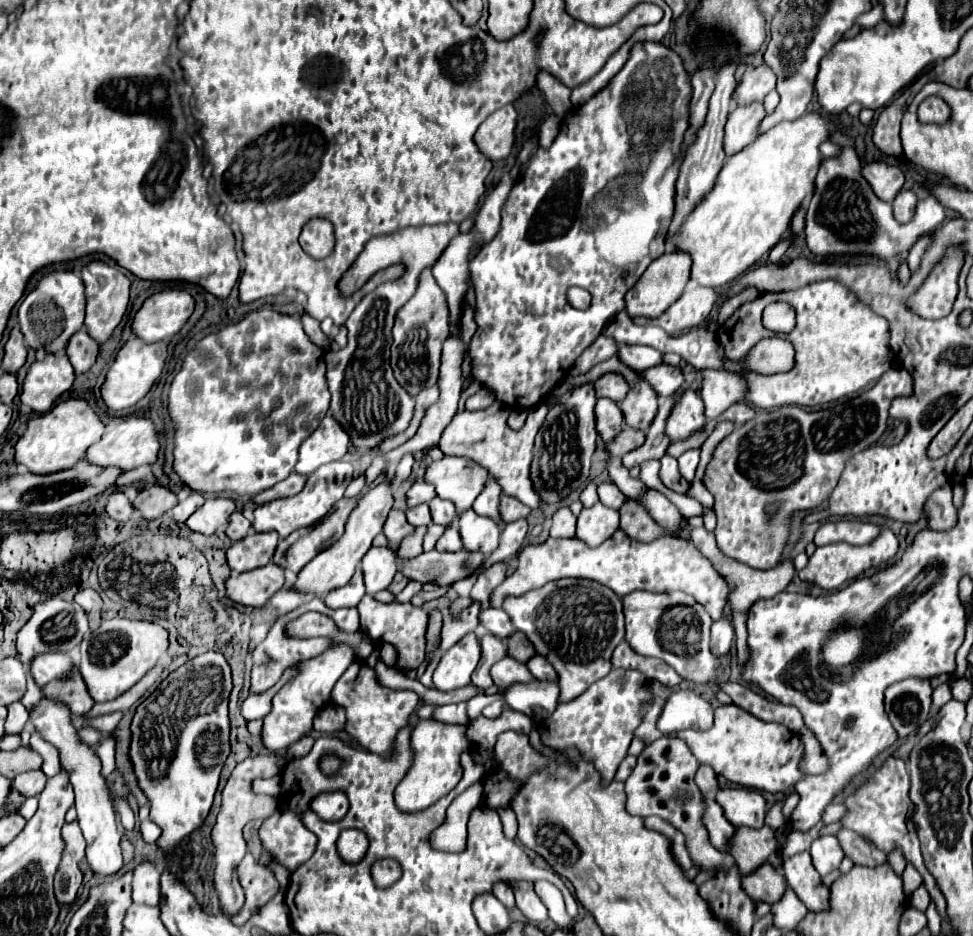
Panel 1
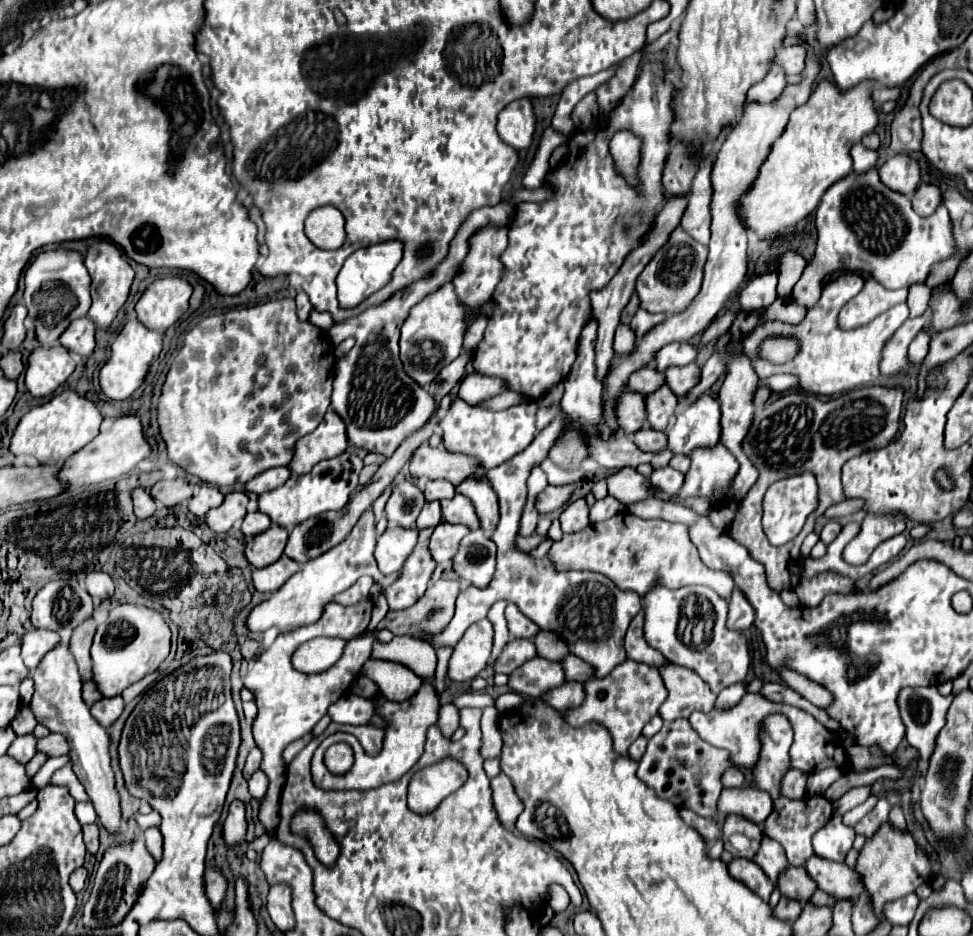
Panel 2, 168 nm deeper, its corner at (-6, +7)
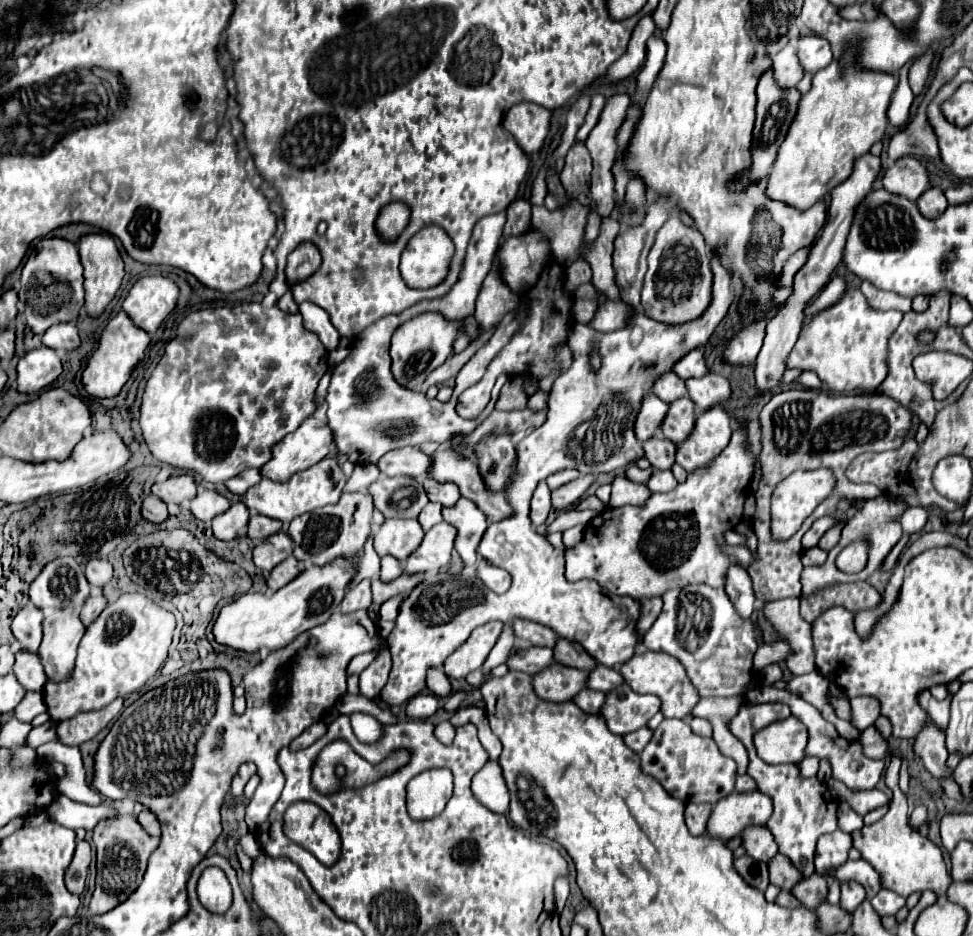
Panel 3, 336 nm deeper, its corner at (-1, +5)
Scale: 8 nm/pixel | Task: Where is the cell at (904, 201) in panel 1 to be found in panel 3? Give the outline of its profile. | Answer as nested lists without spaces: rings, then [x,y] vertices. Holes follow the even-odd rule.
[[[929,188],[925,194],[921,194],[917,206],[925,218],[937,218],[947,208],[947,200],[939,188]]]

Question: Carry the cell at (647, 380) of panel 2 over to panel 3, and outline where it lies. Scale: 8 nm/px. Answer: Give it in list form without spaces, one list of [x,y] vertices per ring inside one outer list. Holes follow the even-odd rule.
[[[673,372],[661,374],[657,382],[653,382],[653,394],[657,394],[663,402],[673,402],[681,396],[685,396],[685,380],[677,378]]]

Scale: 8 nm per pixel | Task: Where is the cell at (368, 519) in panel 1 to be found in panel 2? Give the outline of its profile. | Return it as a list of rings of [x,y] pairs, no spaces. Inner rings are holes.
[[[372,510],[364,512],[362,520],[354,526],[352,534],[338,546],[334,546],[330,552],[324,552],[324,556],[318,556],[310,562],[306,562],[280,590],[276,590],[268,600],[254,606],[246,618],[246,628],[254,634],[266,632],[268,628],[278,628],[280,634],[294,632],[302,626],[310,626],[318,622],[324,614],[324,606],[334,600],[336,594],[348,590],[360,576],[368,574],[374,578],[375,583],[386,589],[396,581],[400,571],[389,576],[382,576],[378,570],[378,564],[374,560],[374,546],[376,546],[376,522]]]

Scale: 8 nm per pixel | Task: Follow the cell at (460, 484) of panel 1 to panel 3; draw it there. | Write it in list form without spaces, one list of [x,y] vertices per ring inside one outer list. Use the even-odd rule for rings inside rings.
[[[405,446],[405,448],[397,448],[389,454],[385,454],[385,458],[381,458],[381,462],[377,466],[385,476],[425,478],[425,476],[429,476],[431,462],[433,462],[433,458],[429,458],[421,448]]]

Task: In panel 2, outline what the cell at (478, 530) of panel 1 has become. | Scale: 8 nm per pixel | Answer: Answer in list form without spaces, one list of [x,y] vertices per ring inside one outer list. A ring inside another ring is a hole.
[[[470,474],[462,484],[456,486],[456,490],[464,496],[468,496],[478,508],[478,516],[482,520],[482,530],[486,536],[490,536],[498,522],[498,496],[494,488],[490,486],[488,478],[484,474]]]

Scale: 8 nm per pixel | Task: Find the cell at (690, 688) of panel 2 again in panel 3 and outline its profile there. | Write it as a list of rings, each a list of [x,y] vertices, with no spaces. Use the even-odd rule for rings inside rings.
[[[639,650],[629,662],[621,666],[621,676],[625,682],[639,694],[655,694],[661,698],[661,712],[665,718],[689,718],[693,714],[693,708],[701,700],[697,694],[697,688],[693,682],[689,682],[689,676],[685,674],[685,668],[677,658],[663,654],[663,652],[651,652],[651,650]]]

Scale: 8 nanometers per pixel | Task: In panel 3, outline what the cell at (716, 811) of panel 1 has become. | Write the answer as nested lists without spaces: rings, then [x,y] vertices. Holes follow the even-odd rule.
[[[747,826],[741,838],[741,846],[745,848],[747,856],[755,860],[769,862],[777,854],[777,844],[773,842],[773,836],[765,826]]]

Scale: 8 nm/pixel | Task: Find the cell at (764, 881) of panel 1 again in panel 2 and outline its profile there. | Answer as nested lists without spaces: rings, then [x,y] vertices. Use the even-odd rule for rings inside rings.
[[[786,868],[786,872],[778,878],[776,886],[784,896],[790,896],[798,902],[808,902],[812,894],[818,890],[818,884],[810,878],[806,868]]]

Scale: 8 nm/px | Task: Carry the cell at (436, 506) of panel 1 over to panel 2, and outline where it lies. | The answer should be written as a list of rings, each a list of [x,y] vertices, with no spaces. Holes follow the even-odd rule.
[[[456,494],[452,500],[442,500],[442,518],[450,524],[464,524],[468,526],[470,530],[478,530],[480,528],[480,520],[478,520],[478,514],[472,506],[472,502],[462,496],[462,494]]]

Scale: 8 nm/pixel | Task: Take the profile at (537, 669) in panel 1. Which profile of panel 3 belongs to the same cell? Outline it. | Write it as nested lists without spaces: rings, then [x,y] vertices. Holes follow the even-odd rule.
[[[597,664],[589,672],[589,682],[585,682],[585,684],[587,684],[587,688],[601,690],[601,692],[609,692],[609,690],[617,688],[621,682],[623,682],[623,678],[621,678],[619,672],[615,672],[613,668],[607,668],[607,666]]]

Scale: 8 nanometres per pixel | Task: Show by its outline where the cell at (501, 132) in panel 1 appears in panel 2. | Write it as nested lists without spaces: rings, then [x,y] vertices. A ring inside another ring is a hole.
[[[528,98],[508,104],[498,116],[500,138],[506,144],[514,146],[516,150],[524,150],[532,144],[534,130],[536,130],[536,114]]]

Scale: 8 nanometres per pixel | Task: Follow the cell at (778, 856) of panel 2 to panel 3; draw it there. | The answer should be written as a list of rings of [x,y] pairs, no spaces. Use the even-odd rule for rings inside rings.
[[[777,854],[775,858],[771,858],[767,866],[769,866],[769,882],[779,888],[791,890],[791,886],[795,886],[801,880],[799,870],[783,854]]]

